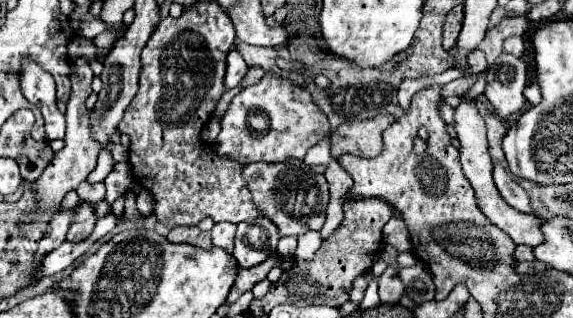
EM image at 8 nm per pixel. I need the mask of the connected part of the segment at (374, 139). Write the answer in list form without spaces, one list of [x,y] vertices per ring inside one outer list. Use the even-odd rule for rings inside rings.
[[[381,114],[369,120],[345,122],[331,132],[331,152],[337,158],[341,152],[351,152],[363,158],[375,158],[383,152],[381,132],[395,122],[393,116]]]

